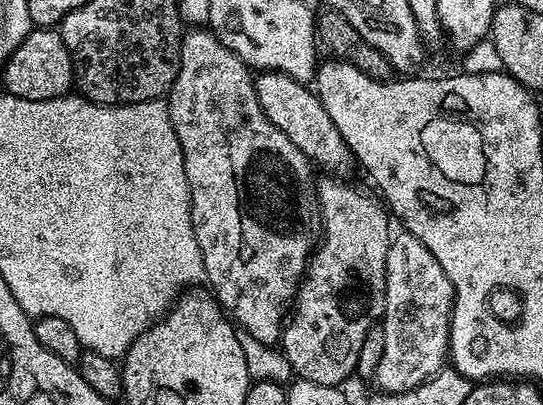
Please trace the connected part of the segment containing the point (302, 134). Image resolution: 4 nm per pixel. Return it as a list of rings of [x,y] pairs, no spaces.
[[[265,70],[254,75],[257,100],[261,104],[261,112],[269,116],[269,120],[301,152],[307,157],[308,162],[316,167],[324,166],[324,171],[334,172],[339,176],[347,176],[351,169],[356,169],[357,163],[351,154],[349,144],[341,140],[341,132],[333,124],[329,112],[325,112],[325,104],[321,104],[318,94],[306,82],[299,82],[293,76],[285,76],[276,70]]]

